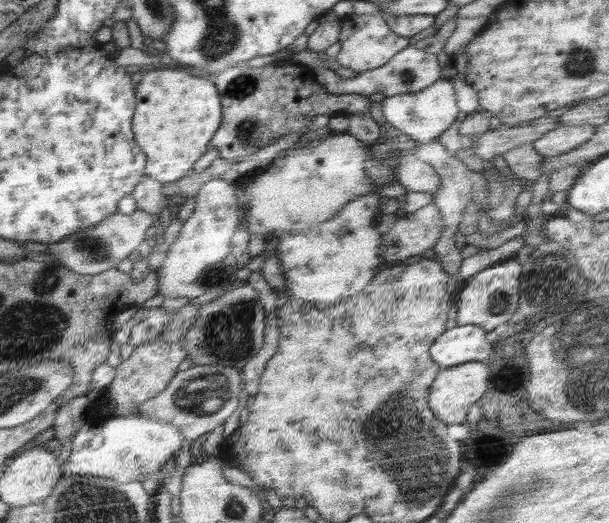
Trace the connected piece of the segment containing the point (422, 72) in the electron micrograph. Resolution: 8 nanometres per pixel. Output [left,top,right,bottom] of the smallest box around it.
[314,45,441,98]

